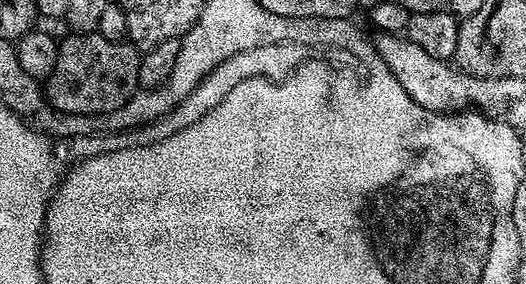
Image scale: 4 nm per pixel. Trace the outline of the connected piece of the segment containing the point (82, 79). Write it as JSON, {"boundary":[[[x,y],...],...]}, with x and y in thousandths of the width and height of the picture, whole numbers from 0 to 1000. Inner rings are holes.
{"boundary":[[[129,116],[110,151],[114,183],[103,229],[103,257],[87,285],[87,342],[108,391],[131,391],[143,405],[205,405],[222,391],[266,306],[268,183],[249,148],[202,144],[188,116]]]}

